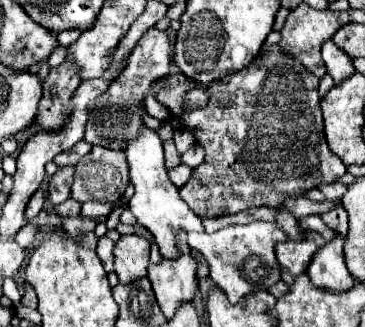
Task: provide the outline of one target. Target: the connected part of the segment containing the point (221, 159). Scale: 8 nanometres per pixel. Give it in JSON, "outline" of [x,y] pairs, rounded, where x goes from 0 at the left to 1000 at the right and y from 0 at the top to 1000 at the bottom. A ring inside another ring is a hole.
{"outline":[[[748,138],[715,156],[682,205],[616,229],[611,242],[567,260],[534,242],[507,242],[501,254],[430,278],[425,303],[463,333],[468,358],[485,364],[501,394],[529,394],[534,431],[562,456],[562,492],[529,517],[523,547],[490,584],[501,615],[512,627],[534,627],[534,651],[545,664],[595,664],[616,651],[655,651],[704,627],[764,633],[781,596],[825,596],[874,560],[912,560],[934,541],[945,529],[945,505],[896,443],[868,266],[868,229],[836,211],[814,174],[775,162],[764,138]],[[529,266],[545,266],[573,291],[562,327],[523,333],[512,321],[507,284]]]}

